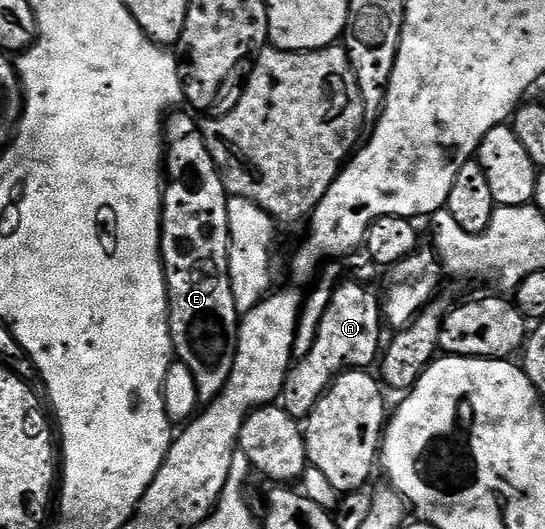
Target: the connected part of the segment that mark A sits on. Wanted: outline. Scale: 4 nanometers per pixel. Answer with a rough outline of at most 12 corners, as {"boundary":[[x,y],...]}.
{"boundary":[[358,282],[334,289],[316,344],[286,372],[280,405],[310,417],[344,370],[384,346],[380,298]]}

